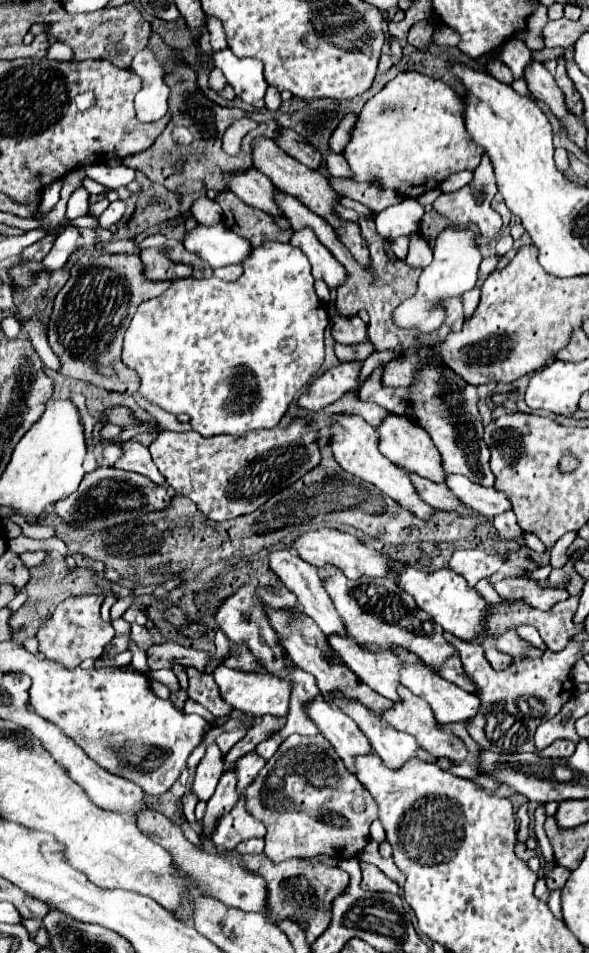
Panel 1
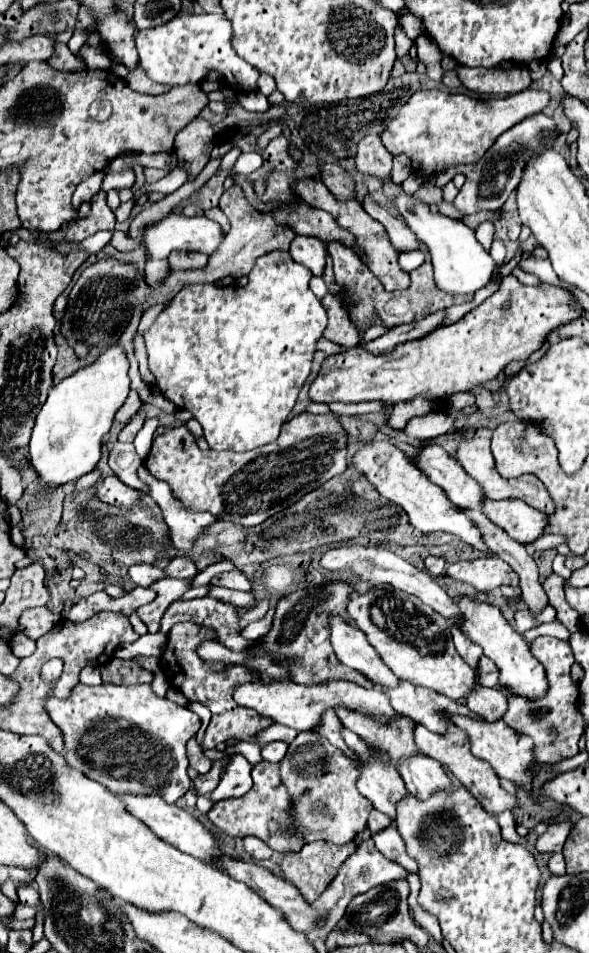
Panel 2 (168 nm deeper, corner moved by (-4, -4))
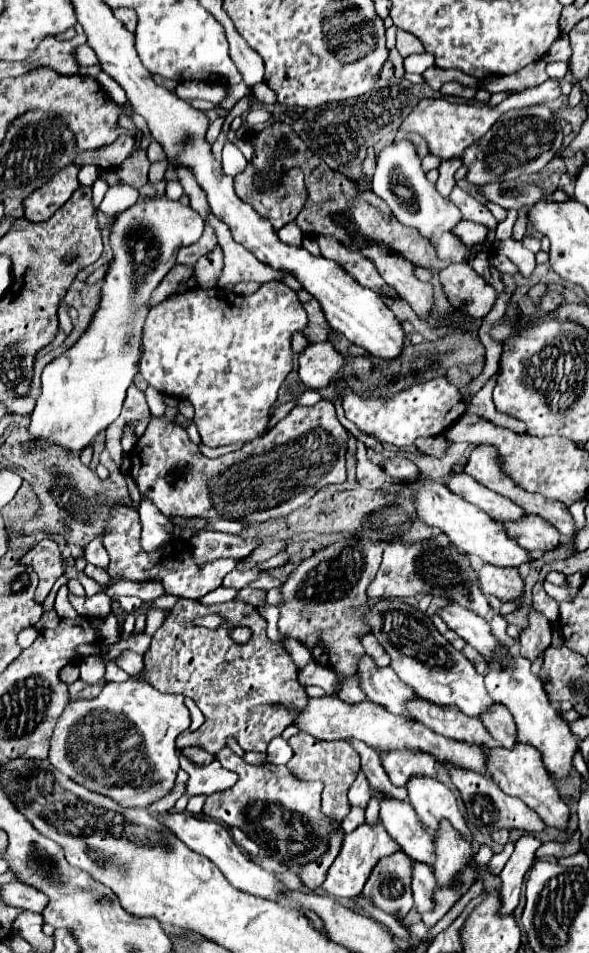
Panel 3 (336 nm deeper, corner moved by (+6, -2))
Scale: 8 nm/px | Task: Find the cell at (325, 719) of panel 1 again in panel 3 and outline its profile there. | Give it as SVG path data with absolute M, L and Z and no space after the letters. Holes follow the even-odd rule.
M380 794L376 796L380 798L380 820L390 836L394 836L410 858L428 864L434 872L434 840L418 820L418 814L414 814L414 808L402 800L384 798Z

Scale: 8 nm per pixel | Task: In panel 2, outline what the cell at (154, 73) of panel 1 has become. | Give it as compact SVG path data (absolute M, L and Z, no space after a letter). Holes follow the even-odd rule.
M180 14L162 26L142 30L136 36L140 68L158 84L190 84L200 82L208 70L218 70L226 86L238 92L256 92L260 72L244 62L230 44L232 28L224 14Z

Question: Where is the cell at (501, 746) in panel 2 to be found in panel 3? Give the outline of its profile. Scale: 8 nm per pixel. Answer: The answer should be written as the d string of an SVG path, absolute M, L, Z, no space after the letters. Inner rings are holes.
M518 742L514 750L508 750L508 748L486 748L486 752L490 752L490 774L492 774L494 782L506 794L520 798L530 810L534 810L546 822L546 826L552 826L552 828L558 828L558 830L566 830L568 828L570 810L562 802L562 798L560 798L550 774L546 772L546 768L544 768L544 764L540 760L540 752L536 748Z

